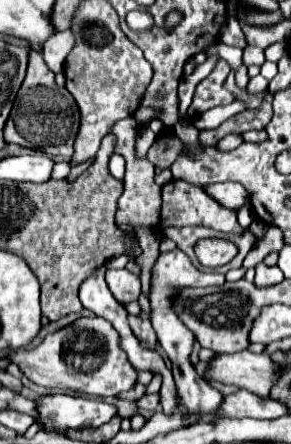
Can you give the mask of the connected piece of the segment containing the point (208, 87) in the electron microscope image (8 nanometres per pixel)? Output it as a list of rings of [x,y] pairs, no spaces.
[[[219,59],[214,71],[202,79],[198,85],[196,85],[196,91],[194,91],[194,99],[192,99],[192,111],[196,114],[196,117],[210,109],[210,107],[216,107],[216,105],[228,105],[232,103],[232,93],[226,91],[222,87],[222,83],[226,81],[230,73],[230,67],[224,59]]]

